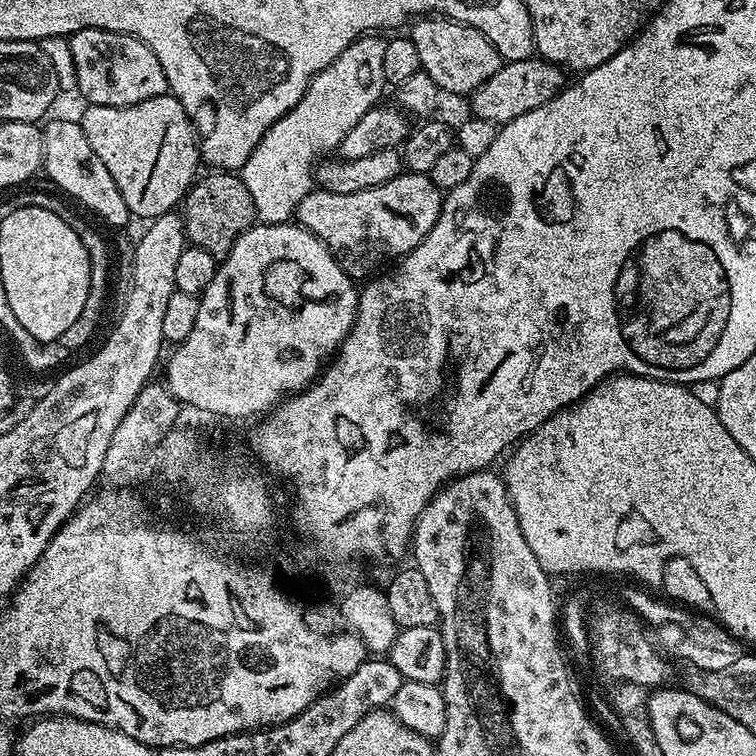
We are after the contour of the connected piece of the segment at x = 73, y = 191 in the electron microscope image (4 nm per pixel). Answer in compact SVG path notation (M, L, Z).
M49 119L42 128L44 134L43 175L48 175L65 192L63 193L65 197L73 196L73 198L68 198L75 201L81 209L89 208L89 210L84 210L91 213L93 217L101 216L112 228L122 227L127 220L130 220L126 198L122 198L118 186L114 186L114 178L110 178L110 170L102 166L102 158L94 154L82 126L75 119L51 120Z

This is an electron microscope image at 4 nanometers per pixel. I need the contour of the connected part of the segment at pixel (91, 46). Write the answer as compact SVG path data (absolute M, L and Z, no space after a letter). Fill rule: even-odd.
M80 28L67 37L67 42L74 53L74 68L78 70L76 92L84 95L88 104L121 108L168 92L166 74L162 74L162 65L154 58L154 50L130 34Z

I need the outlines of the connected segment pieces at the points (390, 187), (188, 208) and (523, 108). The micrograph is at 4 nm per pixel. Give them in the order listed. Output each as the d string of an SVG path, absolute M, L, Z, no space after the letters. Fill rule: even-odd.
M409 171L407 174L395 176L382 186L374 186L358 194L309 190L306 198L302 198L302 202L296 207L294 220L301 228L314 233L333 252L342 270L346 270L346 274L352 277L353 281L360 282L371 277L379 264L387 265L389 262L395 262L400 257L410 254L410 250L417 248L422 238L426 238L426 234L434 230L434 222L438 222L441 203L442 193L438 186L434 186L432 179L428 175Z
M212 170L209 173L209 176L201 175L193 183L182 201L184 235L191 247L210 250L210 254L223 258L236 239L257 223L254 198L250 198L250 190L246 190L235 171Z
M529 58L526 60L510 60L501 63L498 74L482 86L478 86L476 92L471 93L471 115L478 118L486 118L486 122L494 125L509 124L518 114L526 114L530 110L538 110L546 102L560 95L560 91L566 87L565 69L558 64L552 64L548 60Z

